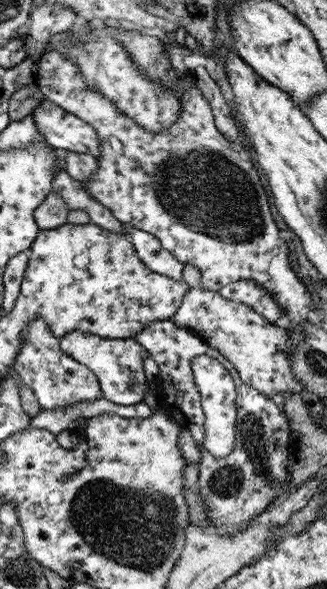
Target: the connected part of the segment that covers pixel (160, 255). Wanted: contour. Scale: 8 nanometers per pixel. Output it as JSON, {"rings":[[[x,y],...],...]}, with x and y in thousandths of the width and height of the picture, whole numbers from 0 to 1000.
{"rings":[[[398,379],[376,380],[376,385],[398,413],[410,416],[413,431],[456,458],[535,477],[560,477],[566,448],[544,443],[511,423],[498,423],[474,399],[431,392]]]}

